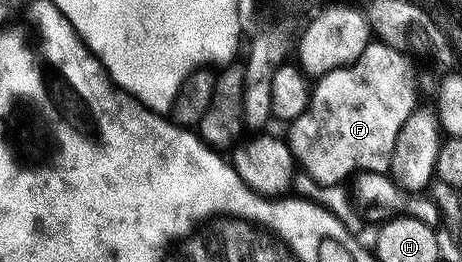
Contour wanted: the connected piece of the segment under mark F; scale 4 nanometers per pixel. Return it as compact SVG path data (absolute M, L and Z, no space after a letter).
M372 41L367 44L361 57L357 57L357 61L318 76L313 87L311 103L305 113L301 113L301 117L290 120L291 132L286 132L285 135L302 174L314 179L316 183L339 185L361 171L390 172L393 145L397 145L401 125L405 125L405 121L417 106L415 87L411 84L415 79L415 71L401 52L399 47L390 47L382 41Z

